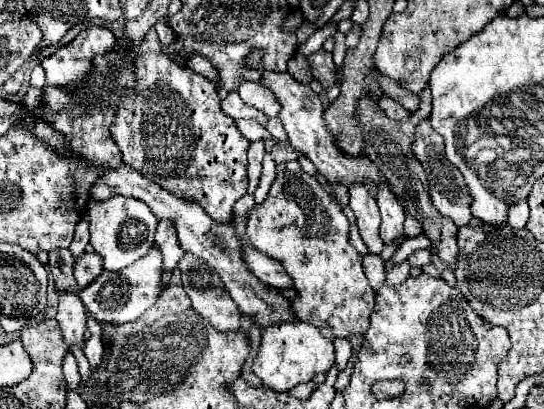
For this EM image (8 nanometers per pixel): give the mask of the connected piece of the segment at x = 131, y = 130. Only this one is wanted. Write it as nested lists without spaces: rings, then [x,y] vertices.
[[[142,51],[136,55],[134,65],[136,85],[120,97],[116,119],[110,125],[110,135],[120,149],[122,163],[136,169],[172,195],[200,203],[216,223],[228,223],[234,217],[234,203],[246,195],[246,151],[250,141],[238,131],[234,119],[220,111],[218,91],[206,77],[174,63],[164,53]]]

